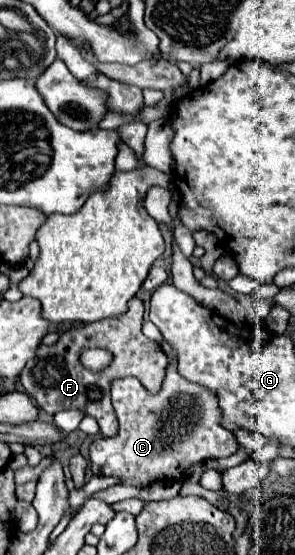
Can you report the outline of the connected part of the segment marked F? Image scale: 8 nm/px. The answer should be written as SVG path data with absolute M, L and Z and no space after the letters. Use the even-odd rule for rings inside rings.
M132 299L128 301L128 313L122 317L64 331L54 345L40 345L20 375L20 383L26 395L30 395L36 405L50 415L62 409L82 409L98 421L100 433L104 437L114 437L118 433L118 419L110 403L110 381L132 375L138 377L144 387L148 387L148 393L158 393L166 373L166 357L160 351L160 345L142 333L142 323L144 303L142 299ZM84 349L106 349L114 355L114 363L102 371L90 371L80 363L80 353Z

